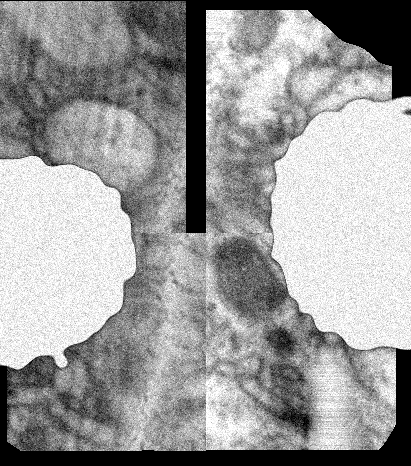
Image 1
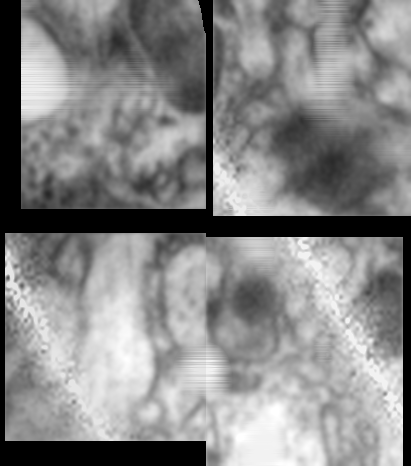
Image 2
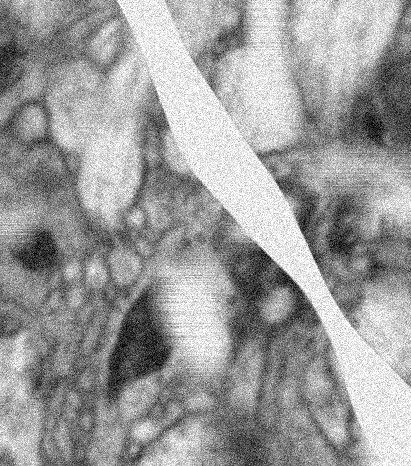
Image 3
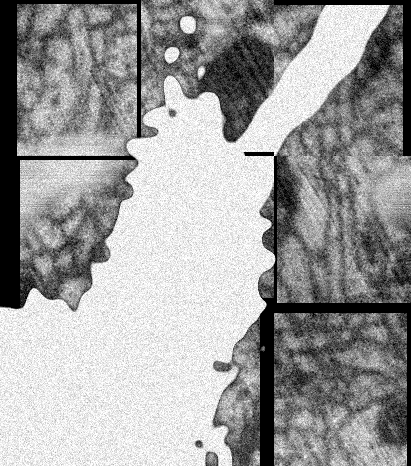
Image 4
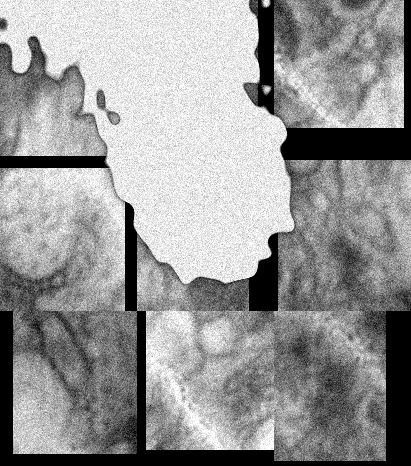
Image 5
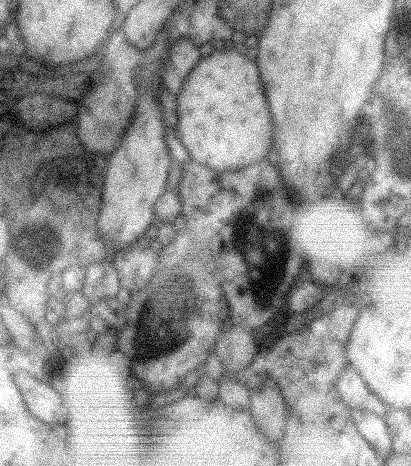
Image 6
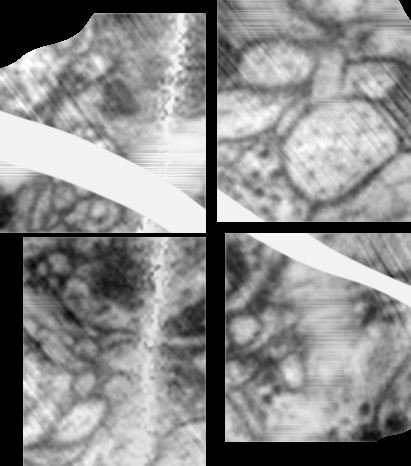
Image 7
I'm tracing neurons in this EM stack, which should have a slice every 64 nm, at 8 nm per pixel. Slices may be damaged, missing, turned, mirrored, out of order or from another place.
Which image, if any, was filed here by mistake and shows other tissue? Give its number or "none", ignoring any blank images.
4

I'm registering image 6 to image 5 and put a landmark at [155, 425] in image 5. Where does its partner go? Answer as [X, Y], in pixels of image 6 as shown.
[130, 35]

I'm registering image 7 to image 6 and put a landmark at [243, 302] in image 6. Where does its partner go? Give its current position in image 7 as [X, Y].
[172, 310]

